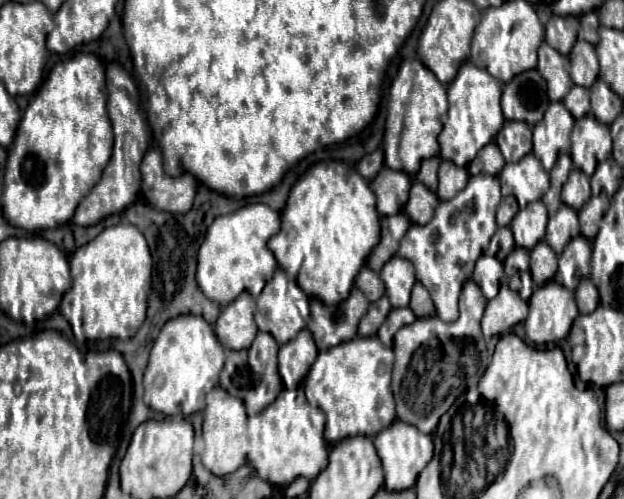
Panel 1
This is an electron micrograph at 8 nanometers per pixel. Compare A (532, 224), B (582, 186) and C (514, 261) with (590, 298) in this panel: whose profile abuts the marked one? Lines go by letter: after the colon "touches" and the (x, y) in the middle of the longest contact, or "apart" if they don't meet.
A: apart
B: apart
C: apart

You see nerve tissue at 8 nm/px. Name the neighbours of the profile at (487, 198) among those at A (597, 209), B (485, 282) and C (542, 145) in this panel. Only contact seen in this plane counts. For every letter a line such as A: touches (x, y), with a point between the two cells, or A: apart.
A: apart
B: touches (475, 264)
C: apart

